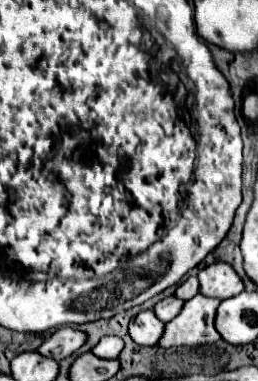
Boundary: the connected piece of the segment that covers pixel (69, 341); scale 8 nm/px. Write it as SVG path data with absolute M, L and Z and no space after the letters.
M60 327L44 339L44 343L38 347L38 353L54 357L56 361L62 361L70 357L74 351L78 351L86 343L86 339L88 335L84 331L78 331L72 327Z

